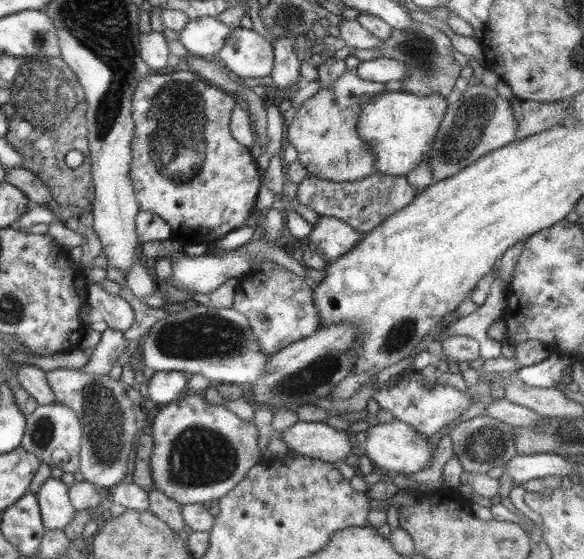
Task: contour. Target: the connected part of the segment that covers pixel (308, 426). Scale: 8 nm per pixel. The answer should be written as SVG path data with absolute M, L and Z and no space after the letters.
M308 420L297 421L289 428L277 432L277 435L285 443L285 448L291 452L297 452L301 456L322 460L326 464L345 460L347 454L351 453L351 446L355 439L349 438L345 431L337 431L325 423L309 422Z

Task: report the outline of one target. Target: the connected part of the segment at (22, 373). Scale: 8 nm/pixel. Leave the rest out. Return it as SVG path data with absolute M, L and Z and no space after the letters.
M14 364L13 371L23 391L35 399L38 405L55 402L54 394L46 383L44 371L33 364Z

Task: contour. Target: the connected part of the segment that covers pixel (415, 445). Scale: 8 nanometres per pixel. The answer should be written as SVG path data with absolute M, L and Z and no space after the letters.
M391 419L387 423L377 423L366 428L364 455L371 463L376 464L379 469L388 471L390 475L421 472L435 448L435 446L430 448L426 440L427 436L421 436L412 426Z

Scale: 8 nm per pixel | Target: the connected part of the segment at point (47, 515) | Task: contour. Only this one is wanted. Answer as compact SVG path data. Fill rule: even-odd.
M49 477L35 495L45 530L63 530L75 511L68 499L67 486L59 479Z

